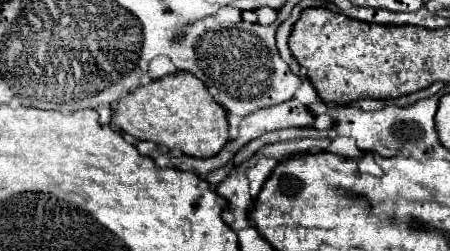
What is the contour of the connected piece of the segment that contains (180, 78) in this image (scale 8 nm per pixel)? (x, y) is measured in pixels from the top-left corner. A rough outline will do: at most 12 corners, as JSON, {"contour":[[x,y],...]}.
{"contour":[[190,72],[130,92],[112,122],[136,140],[214,156],[226,112]]}

